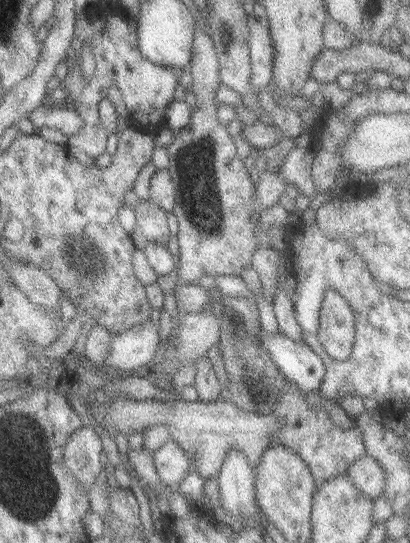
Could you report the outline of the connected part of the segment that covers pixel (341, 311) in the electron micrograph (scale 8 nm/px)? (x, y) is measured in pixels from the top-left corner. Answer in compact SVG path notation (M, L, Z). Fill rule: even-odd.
M325 290L317 328L317 339L324 352L330 358L343 363L353 347L353 329L353 312L348 302L336 291Z

